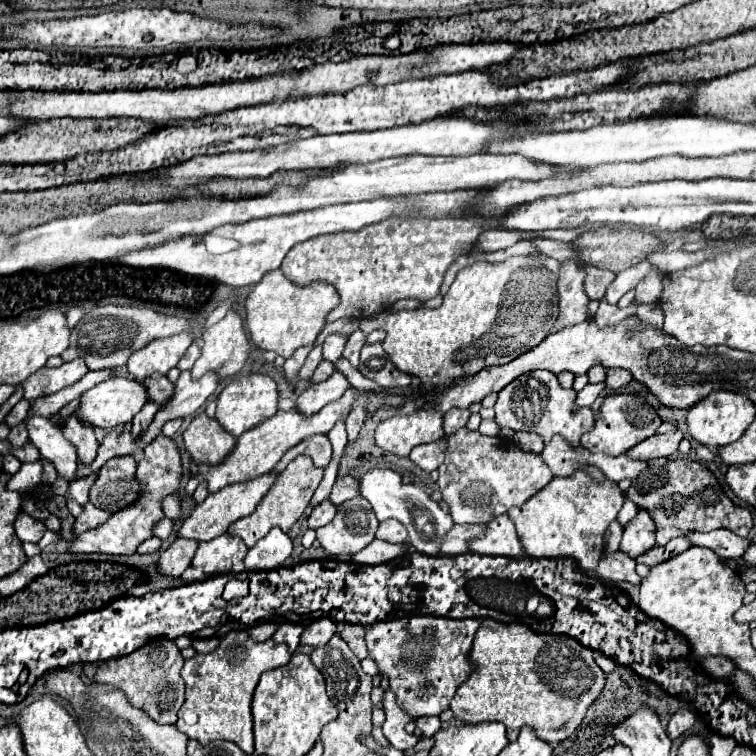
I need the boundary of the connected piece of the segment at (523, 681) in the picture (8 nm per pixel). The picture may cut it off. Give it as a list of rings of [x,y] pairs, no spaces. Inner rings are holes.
[[[484,619],[472,645],[472,661],[476,663],[476,671],[466,683],[458,687],[456,695],[452,697],[450,709],[460,723],[504,723],[510,741],[518,737],[520,727],[524,725],[530,725],[538,733],[538,737],[550,745],[568,739],[578,729],[586,711],[600,697],[606,685],[606,673],[596,665],[592,649],[584,647],[568,635],[536,633],[526,623],[500,623],[494,619]]]

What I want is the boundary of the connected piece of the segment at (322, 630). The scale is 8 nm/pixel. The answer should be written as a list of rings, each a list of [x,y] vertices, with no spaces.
[[[316,619],[316,623],[310,623],[302,635],[302,645],[312,645],[312,647],[320,647],[326,645],[332,635],[336,633],[338,625],[332,619]]]

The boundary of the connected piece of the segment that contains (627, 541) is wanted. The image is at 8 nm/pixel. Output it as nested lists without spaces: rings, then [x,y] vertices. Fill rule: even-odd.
[[[638,511],[636,519],[624,529],[620,551],[626,553],[628,557],[636,559],[656,545],[654,535],[656,535],[656,531],[652,527],[652,519],[650,519],[648,511]]]

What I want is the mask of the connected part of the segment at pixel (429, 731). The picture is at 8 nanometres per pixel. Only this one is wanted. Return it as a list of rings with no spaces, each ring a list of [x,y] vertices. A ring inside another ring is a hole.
[[[420,717],[420,719],[416,719],[416,725],[426,737],[432,737],[436,733],[436,729],[440,729],[442,723],[440,723],[440,717]]]

